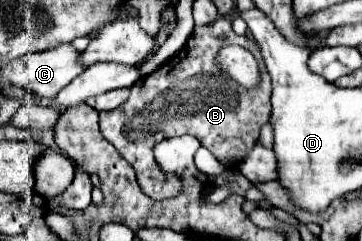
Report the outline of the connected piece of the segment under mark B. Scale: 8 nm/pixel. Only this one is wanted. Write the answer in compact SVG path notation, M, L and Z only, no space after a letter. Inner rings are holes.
M218 18L216 22L194 30L184 50L176 52L156 72L140 78L132 86L130 100L124 106L100 112L100 132L136 170L142 192L152 200L166 200L182 192L182 182L176 174L162 174L152 148L164 138L190 134L196 136L218 162L228 168L238 168L238 162L242 162L244 154L252 150L260 136L260 128L270 118L270 94L270 76L256 42L248 36L238 36L228 18ZM228 44L238 44L250 50L258 60L260 82L254 90L240 86L216 66L216 54Z

